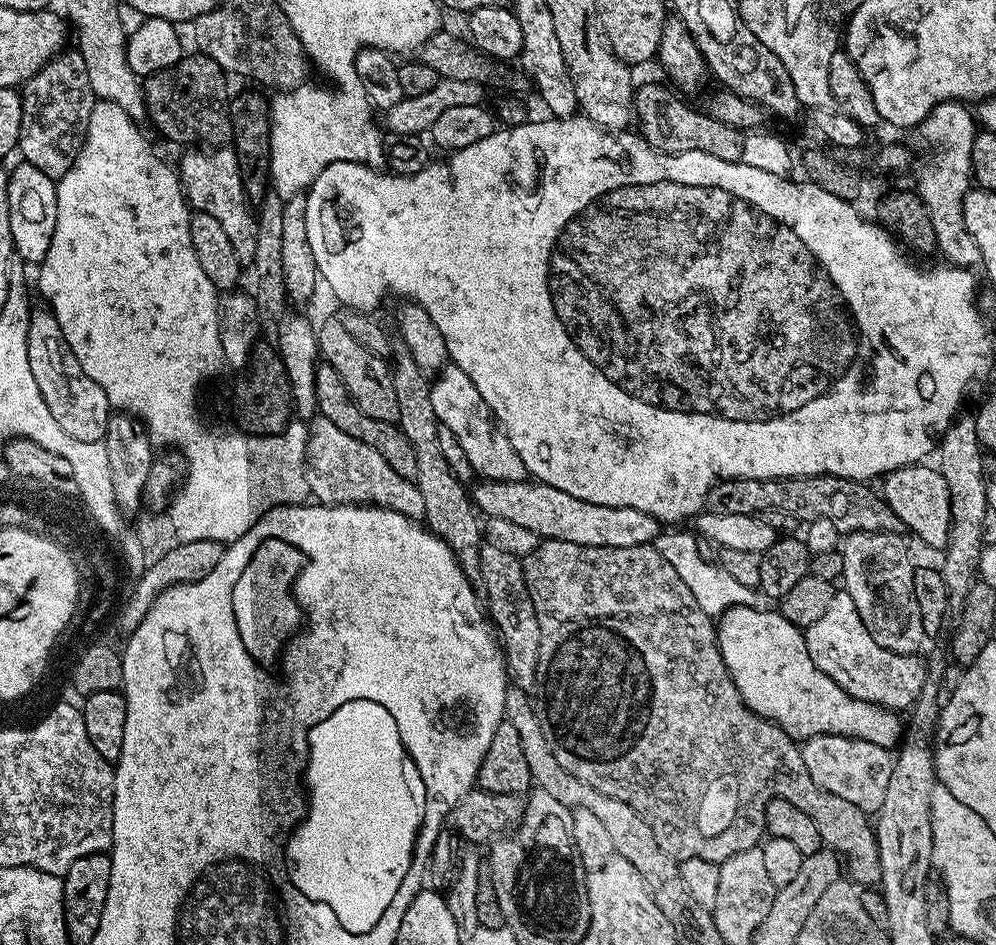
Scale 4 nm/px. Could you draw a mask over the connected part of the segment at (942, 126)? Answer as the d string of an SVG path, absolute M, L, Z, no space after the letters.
M948 100L945 104L934 106L934 110L930 110L927 118L920 123L918 133L920 148L924 153L918 156L918 167L915 169L917 184L914 188L929 212L939 255L944 255L949 265L972 270L980 264L980 251L978 242L974 242L970 230L966 230L964 199L974 184L972 147L978 120L973 109L971 112L968 108L971 107L967 103Z

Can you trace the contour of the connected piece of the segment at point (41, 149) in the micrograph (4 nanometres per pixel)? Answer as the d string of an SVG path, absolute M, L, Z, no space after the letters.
M65 50L22 86L22 126L18 152L27 163L38 166L51 180L59 180L76 164L84 145L90 111L86 62L79 51Z

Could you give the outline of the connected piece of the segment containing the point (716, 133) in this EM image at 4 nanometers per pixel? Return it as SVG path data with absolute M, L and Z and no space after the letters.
M644 84L635 89L632 97L634 120L637 125L640 123L638 132L645 142L657 152L701 152L722 158L722 162L741 163L745 133L734 126L726 126L726 122L718 122L707 111L691 108L675 96L677 93L671 87L668 88L660 84Z

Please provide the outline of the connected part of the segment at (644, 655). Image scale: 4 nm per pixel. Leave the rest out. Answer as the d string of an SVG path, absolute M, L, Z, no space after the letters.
M541 539L536 549L523 557L526 590L530 590L530 598L534 602L534 614L538 614L538 630L542 630L542 646L538 646L538 666L536 667L536 687L534 689L534 707L536 716L542 726L542 734L546 734L546 742L558 758L558 763L574 778L586 782L586 786L594 786L602 794L610 798L618 798L618 802L626 802L626 806L634 806L642 818L646 818L646 826L654 830L654 838L658 838L658 846L670 854L676 861L690 858L706 858L706 862L722 863L734 854L742 854L742 850L757 847L765 839L766 806L774 800L794 802L802 814L810 817L818 830L823 847L837 854L842 854L842 864L853 884L857 886L876 886L880 883L880 859L878 858L878 842L876 829L869 813L863 812L854 802L846 802L846 798L838 798L838 794L830 794L830 790L822 790L814 778L810 778L810 770L806 770L806 762L801 745L786 730L782 730L774 722L762 718L758 712L750 710L738 694L738 686L728 673L726 662L722 658L722 650L718 646L716 624L713 617L698 606L698 598L690 594L690 586L678 578L678 573L666 558L651 543L636 546L590 546L575 542Z

